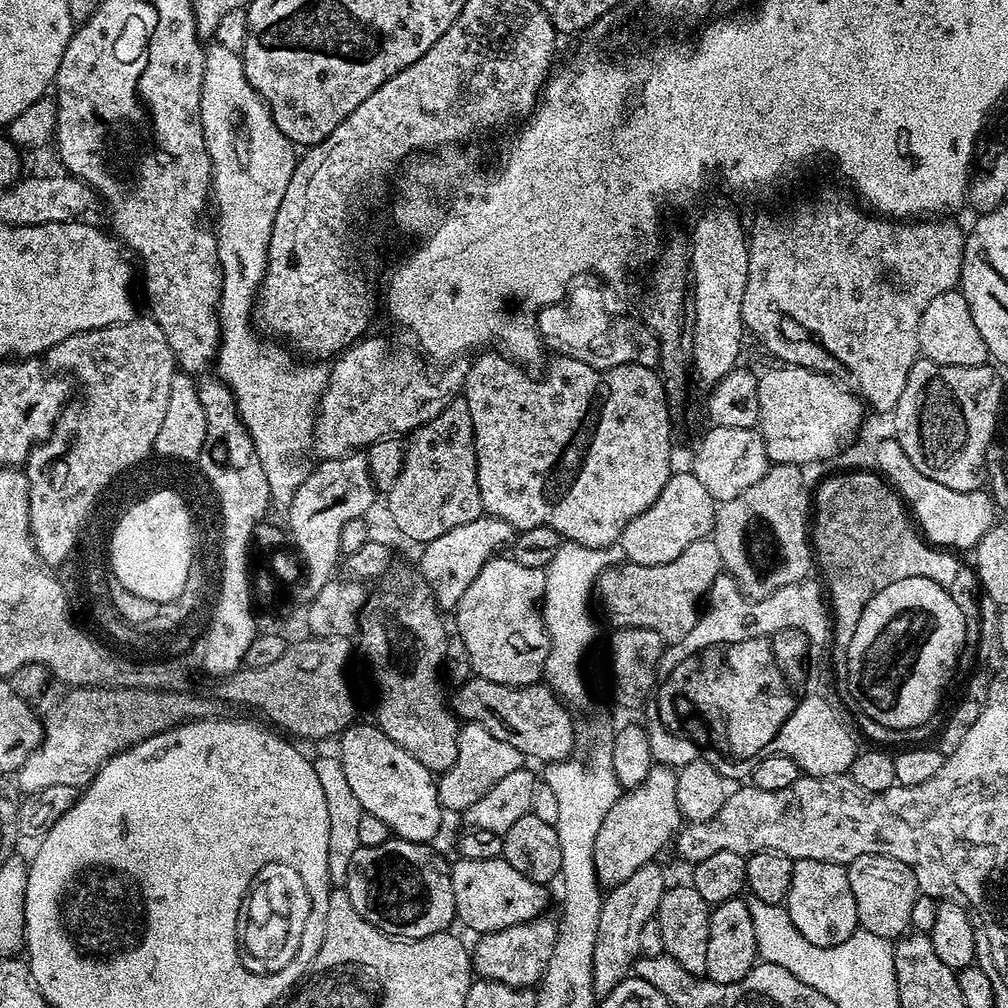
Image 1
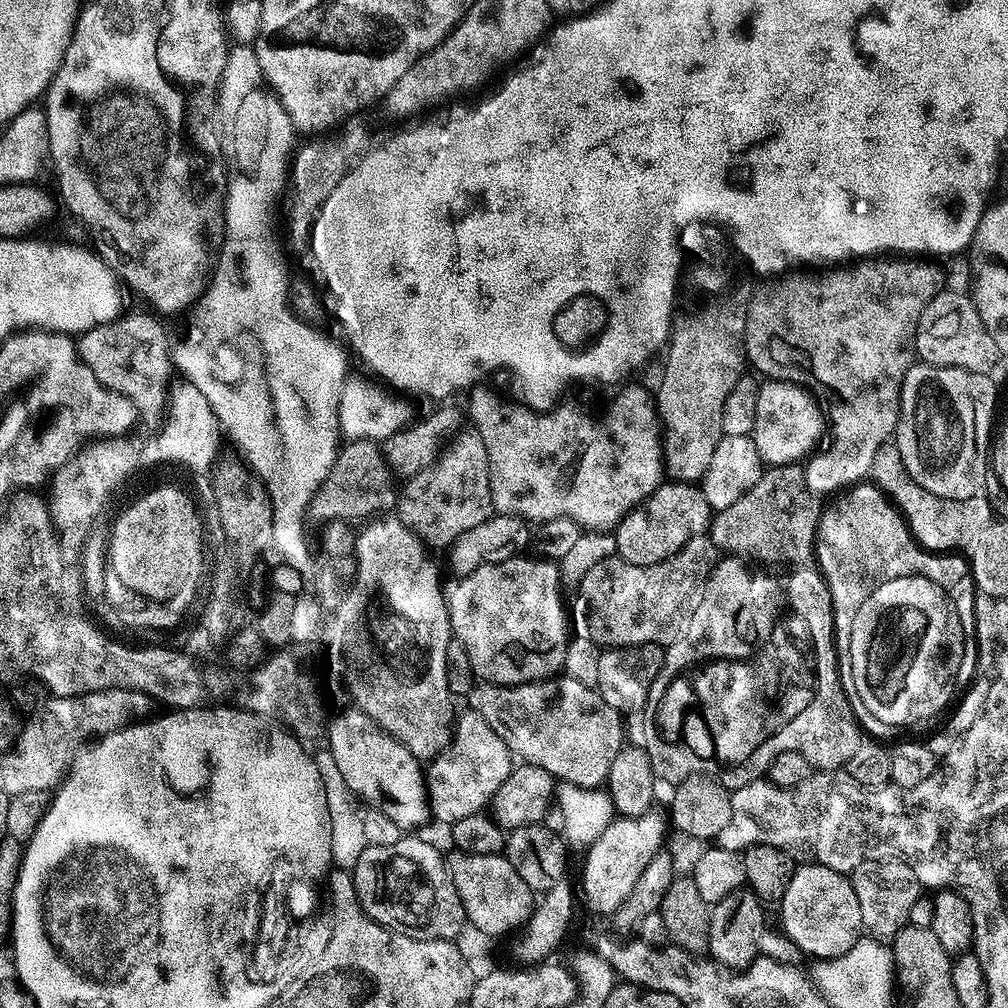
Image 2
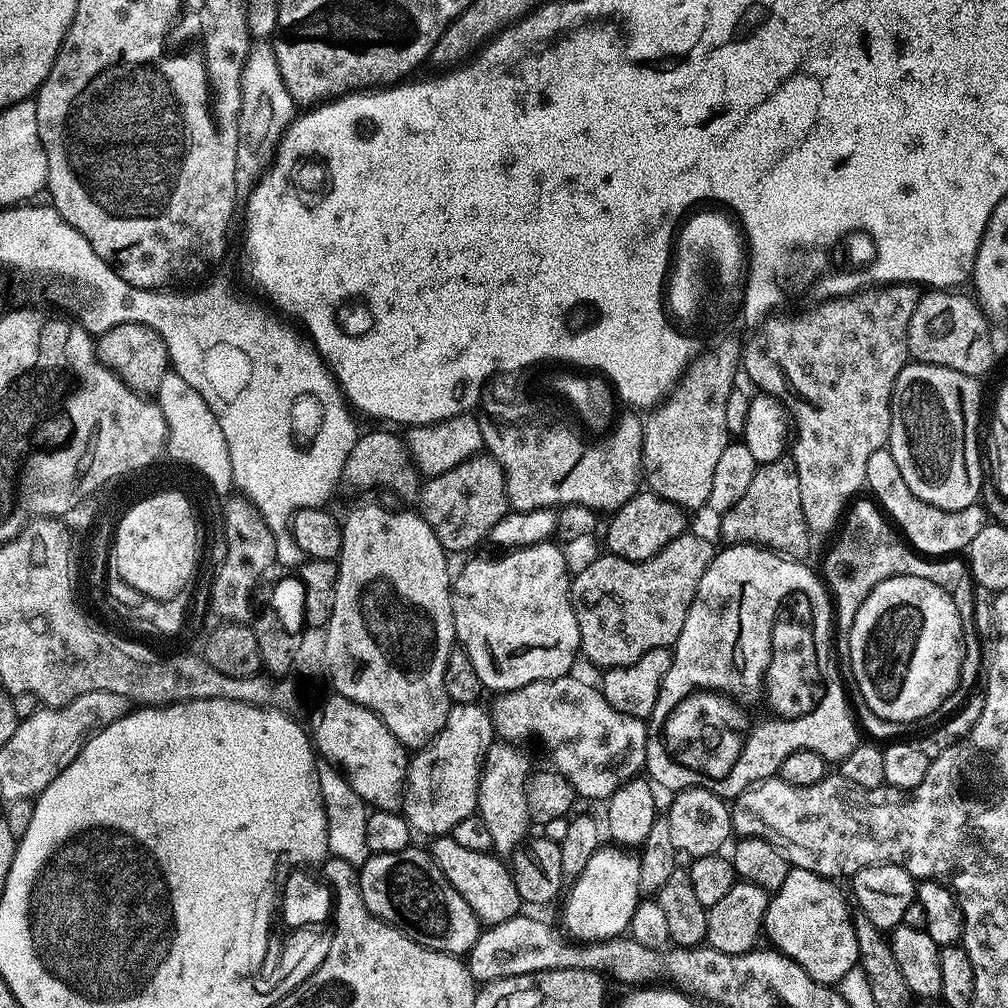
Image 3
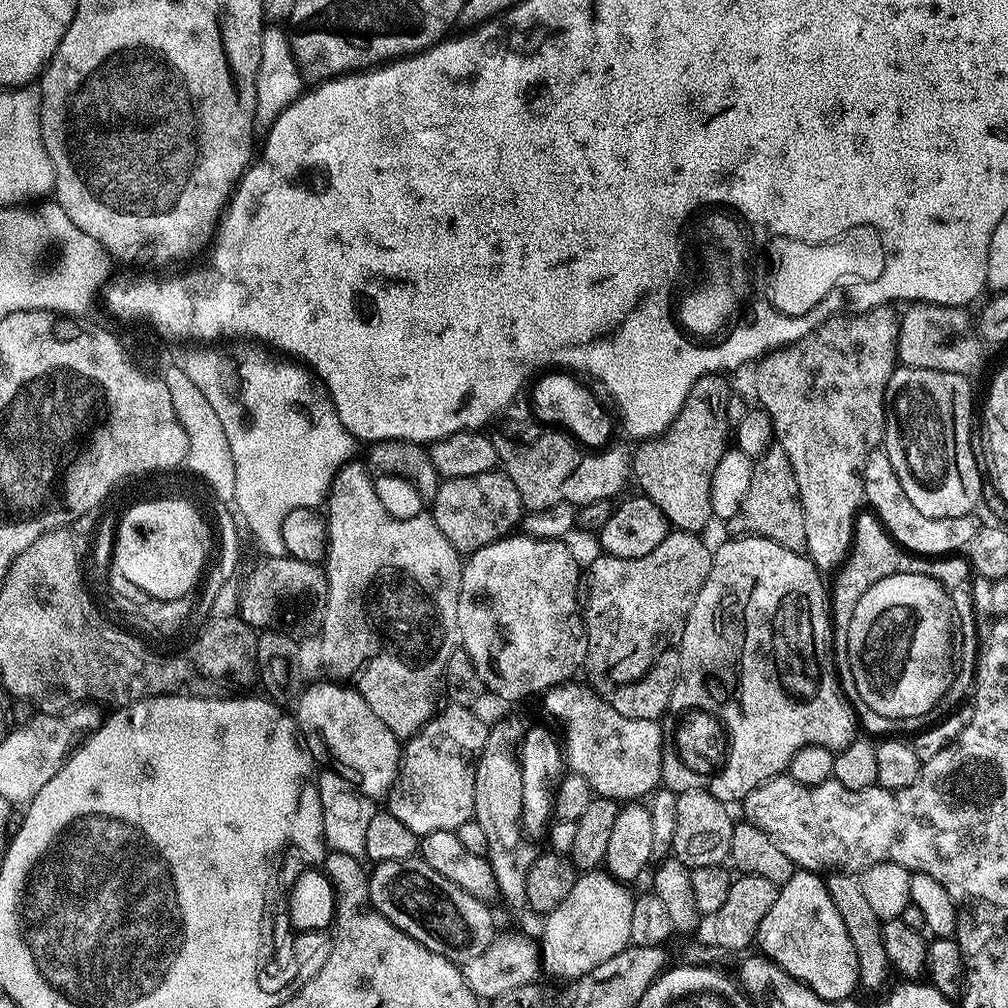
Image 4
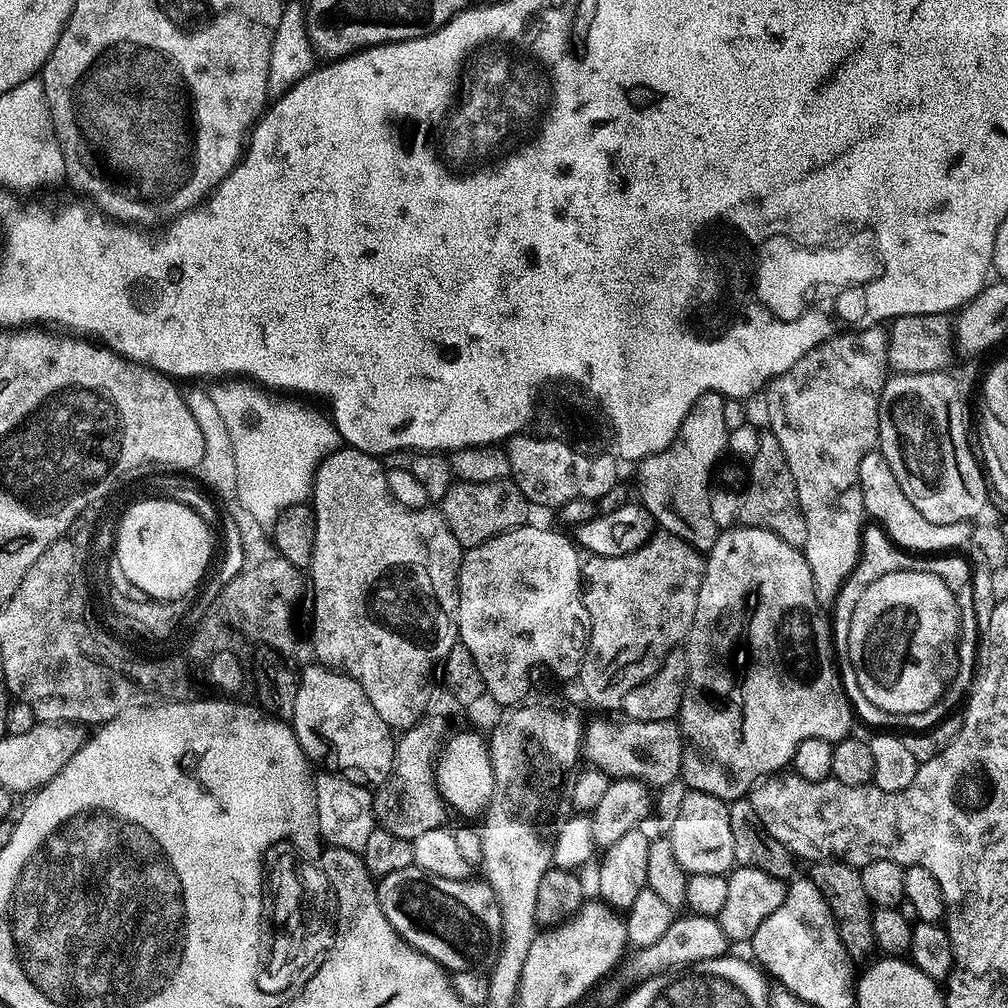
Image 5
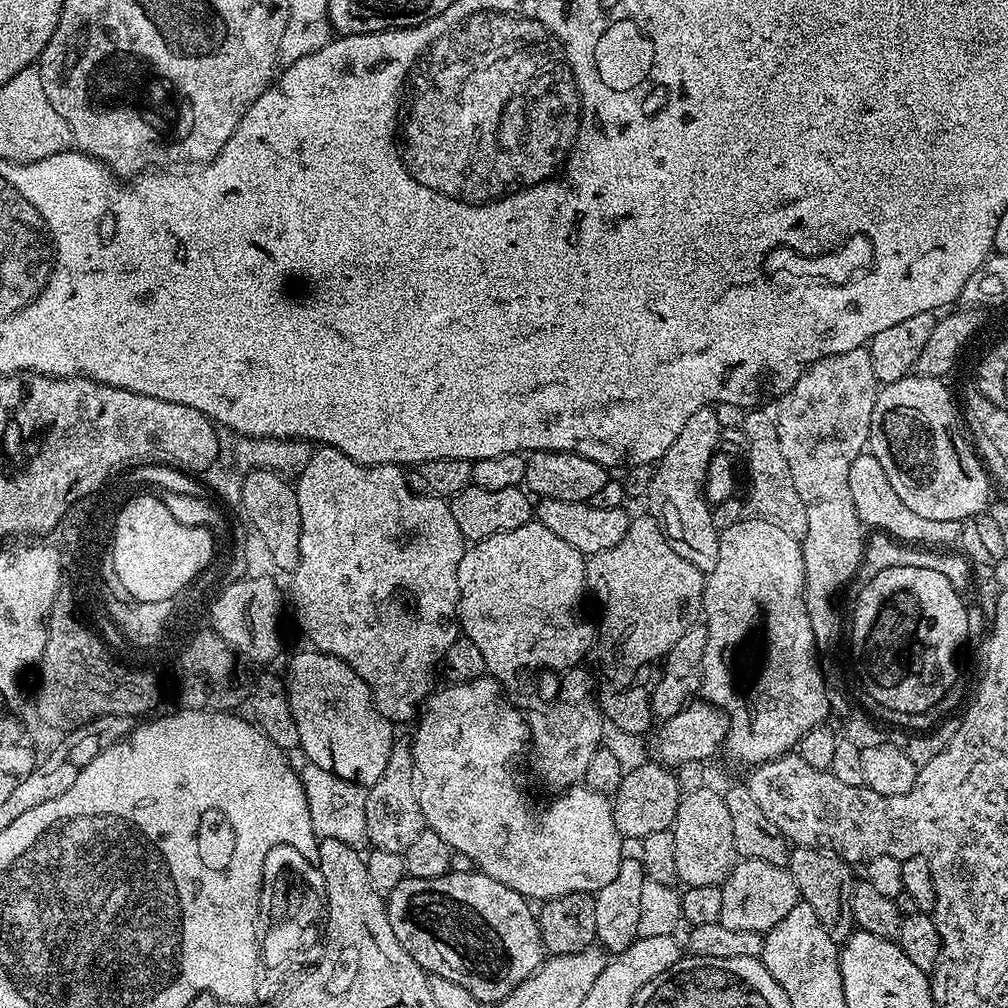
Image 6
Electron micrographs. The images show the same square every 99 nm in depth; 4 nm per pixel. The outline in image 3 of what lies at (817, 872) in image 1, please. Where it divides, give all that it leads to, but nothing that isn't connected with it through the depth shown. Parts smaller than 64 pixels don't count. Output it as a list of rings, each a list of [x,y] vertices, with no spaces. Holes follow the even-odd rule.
[[[803,866],[789,867],[786,882],[782,882],[778,891],[771,893],[762,932],[765,937],[769,936],[772,939],[771,947],[775,951],[781,952],[783,956],[790,957],[798,966],[802,966],[802,970],[806,970],[810,978],[814,978],[819,984],[836,986],[850,969],[857,967],[860,955],[858,938],[852,925],[853,913],[848,912],[848,904],[844,901],[843,894],[832,884],[835,883],[829,877],[814,874]]]

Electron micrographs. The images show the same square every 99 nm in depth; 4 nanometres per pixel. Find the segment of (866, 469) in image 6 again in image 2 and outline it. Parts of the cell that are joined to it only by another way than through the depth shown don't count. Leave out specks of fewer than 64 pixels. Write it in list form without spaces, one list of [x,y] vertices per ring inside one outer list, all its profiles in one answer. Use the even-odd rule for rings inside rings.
[[[892,442],[878,446],[878,454],[874,454],[870,480],[900,509],[916,543],[930,552],[948,554],[953,550],[967,549],[972,540],[978,538],[982,526],[992,523],[994,519],[992,507],[983,495],[972,496],[968,500],[947,500],[938,498],[930,494],[930,490],[918,486],[918,482],[910,478],[902,462],[902,454]]]

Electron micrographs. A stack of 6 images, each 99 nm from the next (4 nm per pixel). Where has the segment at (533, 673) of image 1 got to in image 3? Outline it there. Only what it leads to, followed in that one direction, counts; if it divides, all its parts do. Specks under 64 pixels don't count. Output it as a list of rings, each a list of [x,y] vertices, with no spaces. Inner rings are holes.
[[[545,542],[535,544],[529,548],[517,548],[507,554],[500,554],[497,560],[468,560],[464,564],[464,569],[454,576],[452,586],[452,613],[454,614],[454,626],[456,627],[456,639],[459,647],[474,662],[474,670],[478,670],[478,678],[484,684],[485,689],[492,694],[502,692],[513,692],[522,686],[530,686],[530,682],[542,682],[543,680],[557,680],[559,676],[567,676],[573,671],[572,663],[576,656],[581,655],[580,631],[578,630],[578,618],[572,609],[572,594],[570,591],[570,569],[568,559],[564,557],[564,548],[556,545],[556,542]]]

